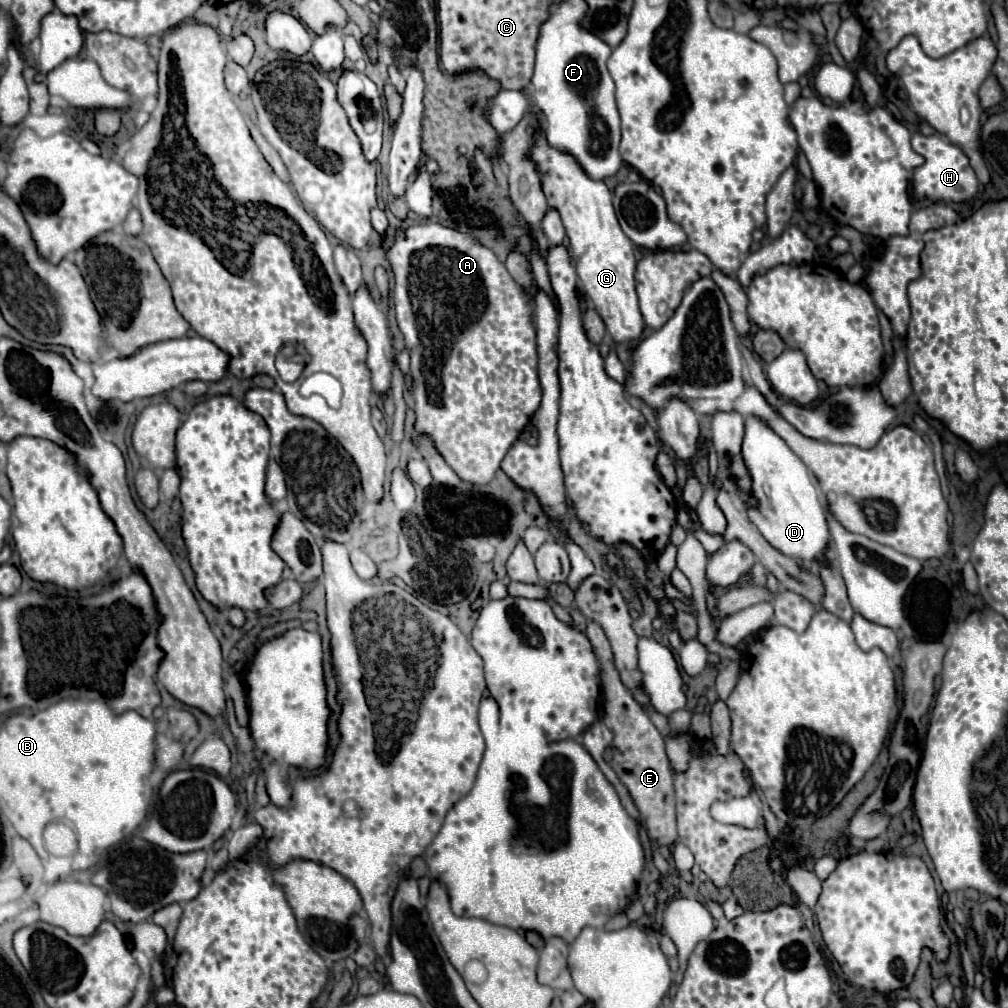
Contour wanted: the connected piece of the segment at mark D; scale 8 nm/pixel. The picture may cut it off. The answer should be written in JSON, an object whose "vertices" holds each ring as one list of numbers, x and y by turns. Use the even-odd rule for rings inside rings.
{"vertices":[[754,416,746,418,742,458,752,476,754,496,758,498,758,508,746,508,746,514,758,526,768,544,784,556,800,558,804,562,822,562,826,548,830,546,830,532,816,482,806,464,776,432,766,426,766,422],[764,486,770,488,768,494,764,492]]}

